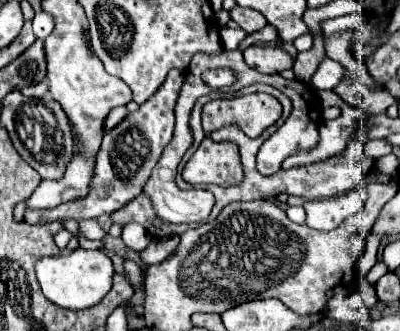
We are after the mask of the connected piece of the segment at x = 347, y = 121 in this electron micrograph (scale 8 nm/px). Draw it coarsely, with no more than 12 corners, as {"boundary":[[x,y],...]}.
{"boundary":[[331,90],[323,106],[341,116],[319,126],[319,144],[285,158],[283,168],[325,160],[341,152],[357,130],[361,110]]}

